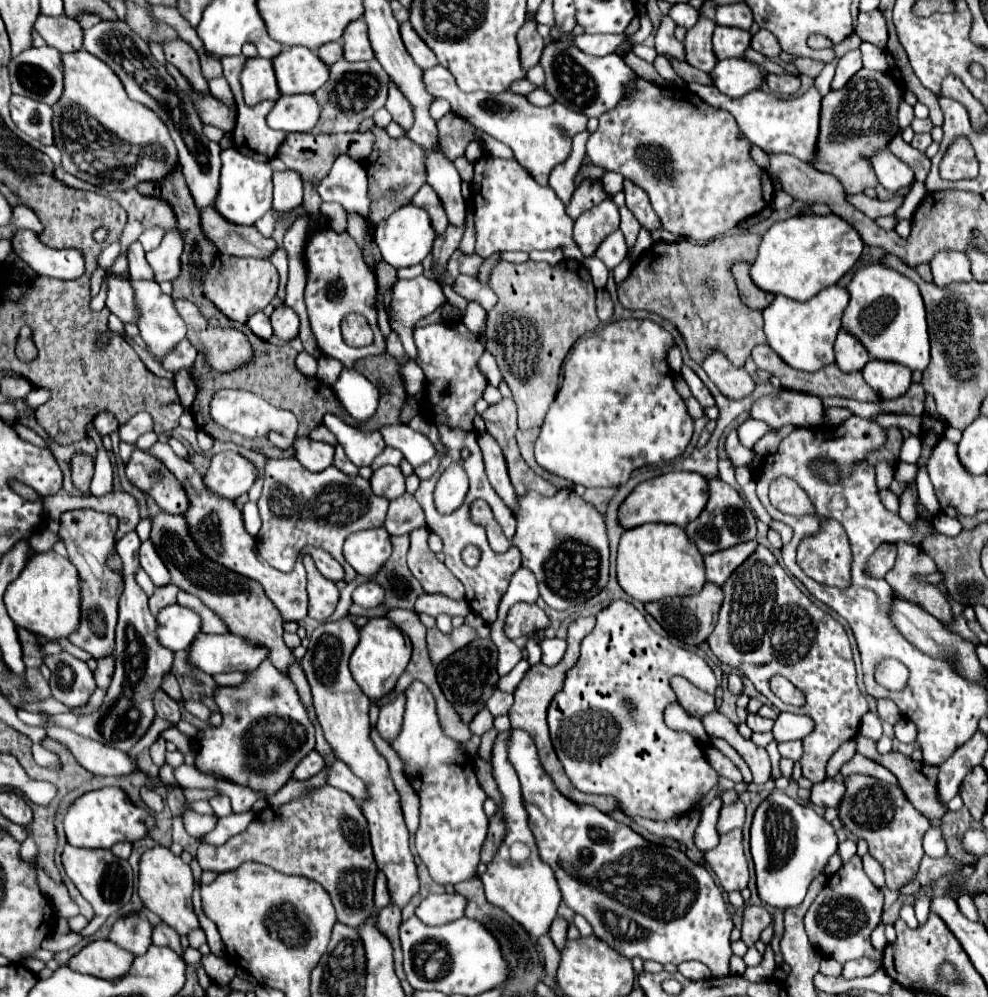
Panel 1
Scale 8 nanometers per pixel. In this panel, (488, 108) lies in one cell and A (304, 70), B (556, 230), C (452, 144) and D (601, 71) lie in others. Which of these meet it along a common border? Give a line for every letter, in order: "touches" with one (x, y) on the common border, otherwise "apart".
A: apart
B: touches (529, 173)
C: touches (465, 120)
D: touches (571, 109)

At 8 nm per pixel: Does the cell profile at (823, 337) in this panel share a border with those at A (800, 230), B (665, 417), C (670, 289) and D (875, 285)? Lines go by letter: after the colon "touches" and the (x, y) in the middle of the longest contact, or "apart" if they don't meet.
A: touches (804, 300)
B: apart
C: touches (763, 326)
D: touches (845, 307)

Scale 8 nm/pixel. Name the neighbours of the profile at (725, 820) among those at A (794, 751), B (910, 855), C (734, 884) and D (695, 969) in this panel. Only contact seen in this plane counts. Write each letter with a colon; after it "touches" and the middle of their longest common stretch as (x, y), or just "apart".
A: apart
B: apart
C: touches (730, 830)
D: apart

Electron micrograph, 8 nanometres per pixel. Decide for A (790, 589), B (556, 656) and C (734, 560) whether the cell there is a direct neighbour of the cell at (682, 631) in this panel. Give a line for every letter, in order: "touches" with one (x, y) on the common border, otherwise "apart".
A: touches (717, 613)
B: apart
C: touches (714, 583)

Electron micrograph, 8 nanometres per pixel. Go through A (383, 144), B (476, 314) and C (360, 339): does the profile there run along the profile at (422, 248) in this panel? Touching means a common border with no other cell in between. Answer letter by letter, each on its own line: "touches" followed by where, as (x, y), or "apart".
A: touches (390, 214)
B: apart
C: apart

